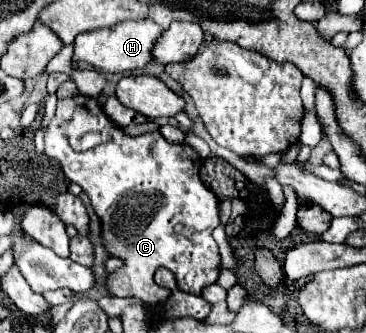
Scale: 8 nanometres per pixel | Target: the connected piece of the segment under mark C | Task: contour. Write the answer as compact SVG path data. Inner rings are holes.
M79 94L58 100L51 125L45 131L45 155L57 159L67 179L81 185L81 189L89 195L95 213L103 221L103 241L109 241L105 243L105 249L125 263L125 267L107 277L111 295L139 297L149 309L151 317L155 307L169 297L169 291L159 287L153 279L157 267L167 267L173 271L177 287L193 295L201 295L203 287L217 281L221 269L220 255L211 231L219 225L219 199L201 183L201 157L191 145L169 143L159 131L131 137L107 117L97 99Z

